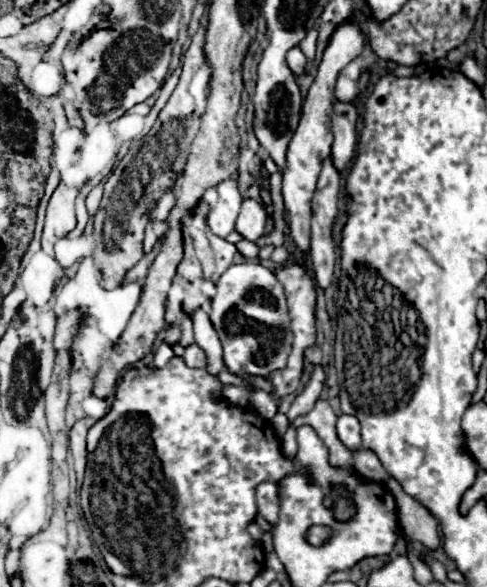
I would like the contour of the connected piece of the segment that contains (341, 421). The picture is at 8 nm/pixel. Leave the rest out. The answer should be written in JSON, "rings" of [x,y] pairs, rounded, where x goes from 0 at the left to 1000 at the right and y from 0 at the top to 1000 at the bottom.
{"rings":[[[700,707],[692,714],[692,741],[700,748],[700,755],[717,765],[717,768],[733,768],[733,761],[741,761],[741,738],[737,738],[737,717],[721,707]]]}

